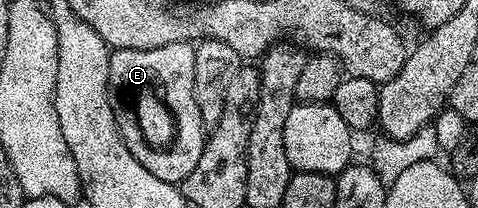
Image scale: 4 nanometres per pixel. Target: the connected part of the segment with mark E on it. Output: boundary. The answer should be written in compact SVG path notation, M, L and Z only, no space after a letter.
M186 42L158 49L113 50L108 57L108 90L126 149L158 181L177 185L198 165L206 138L202 113L194 101L195 52L195 46Z

